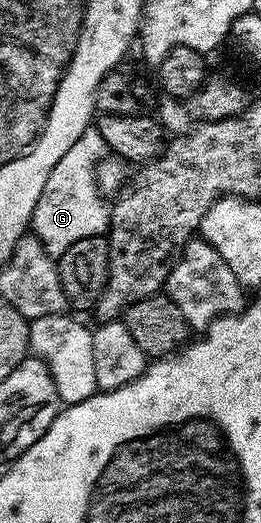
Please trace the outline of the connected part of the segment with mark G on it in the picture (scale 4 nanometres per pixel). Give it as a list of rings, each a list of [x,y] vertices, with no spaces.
[[[91,126],[74,142],[66,155],[58,160],[43,185],[42,195],[32,213],[30,228],[54,260],[60,258],[75,241],[85,239],[86,236],[104,234],[108,229],[110,210],[100,198],[98,183],[98,165],[105,154],[103,139],[98,130]]]

